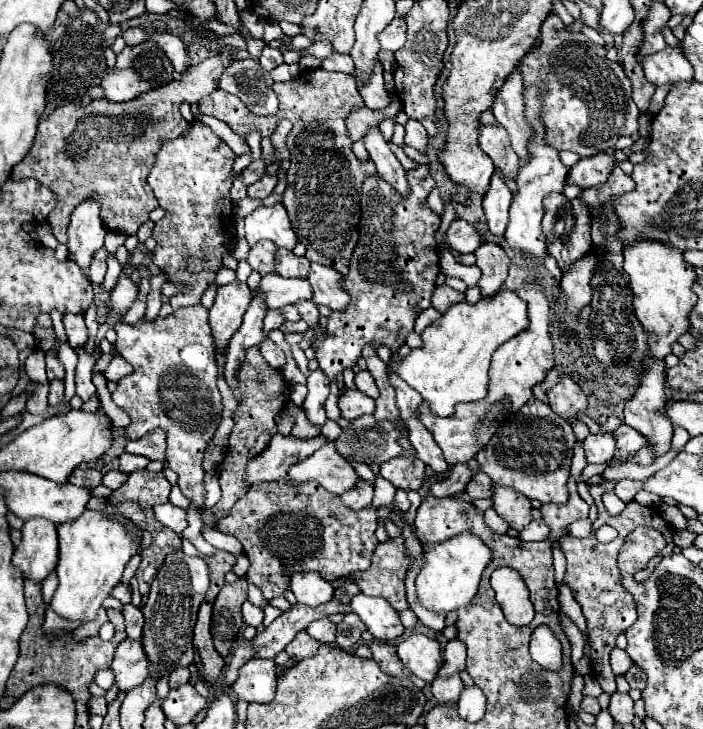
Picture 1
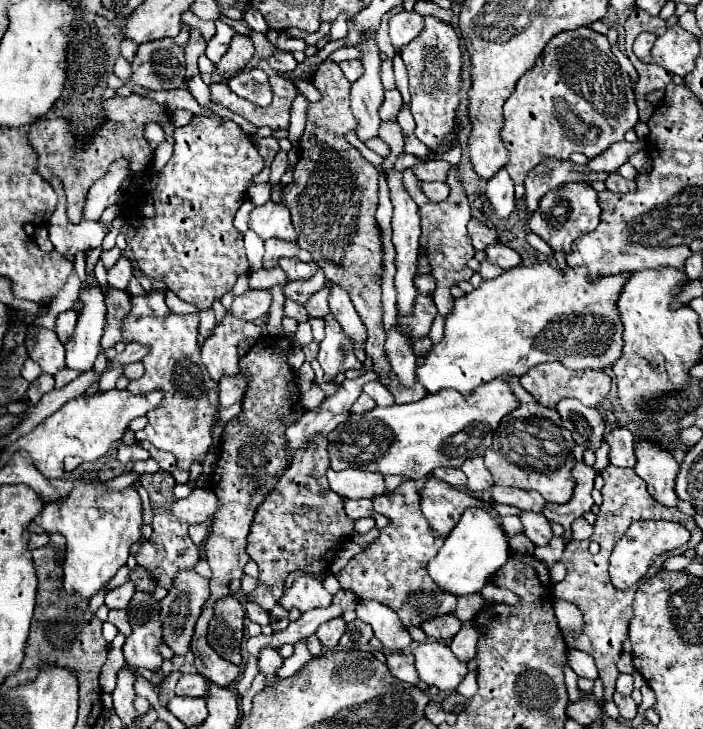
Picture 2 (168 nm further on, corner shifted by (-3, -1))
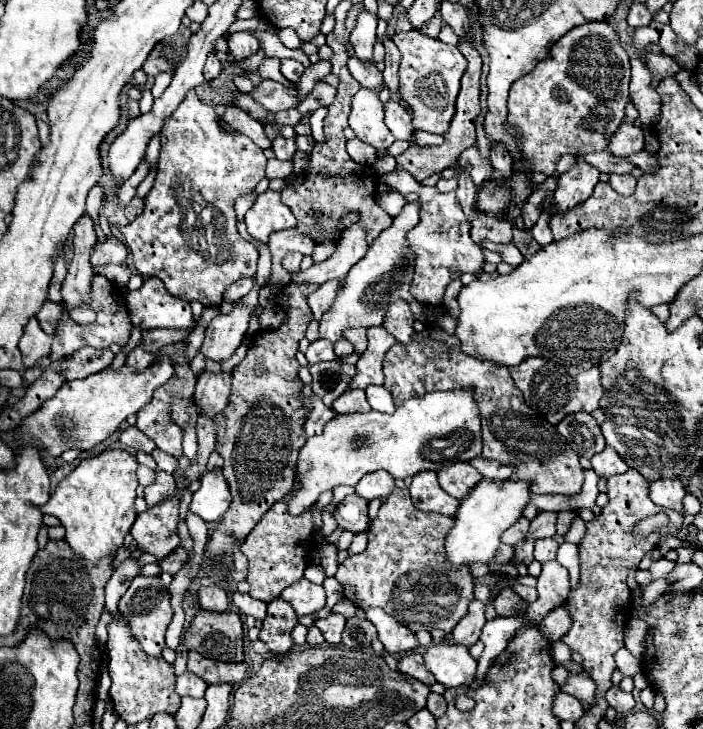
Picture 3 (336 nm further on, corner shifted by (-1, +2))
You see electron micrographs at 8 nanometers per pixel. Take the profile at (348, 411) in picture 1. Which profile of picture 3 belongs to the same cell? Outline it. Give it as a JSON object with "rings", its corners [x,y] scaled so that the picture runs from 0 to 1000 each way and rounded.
{"rings":[[[496,534],[471,556],[479,567],[522,567],[528,558],[522,553],[516,534]]]}

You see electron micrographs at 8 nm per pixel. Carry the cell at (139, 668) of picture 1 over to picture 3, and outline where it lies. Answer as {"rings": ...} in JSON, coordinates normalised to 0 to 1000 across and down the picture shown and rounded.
{"rings":[[[192,791],[186,805],[169,824],[169,838],[175,838],[175,844],[181,846],[192,877],[201,882],[201,890],[209,898],[226,901],[235,888],[235,863],[246,846],[246,833],[240,824],[243,824],[243,813],[232,802],[229,791],[226,794],[223,791]]]}

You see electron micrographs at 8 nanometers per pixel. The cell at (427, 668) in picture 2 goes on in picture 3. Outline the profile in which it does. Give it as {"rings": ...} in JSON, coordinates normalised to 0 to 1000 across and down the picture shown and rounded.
{"rings":[[[622,882],[613,885],[605,898],[605,915],[619,926],[633,942],[670,940],[676,934],[679,904],[670,901],[667,890],[650,882]]]}

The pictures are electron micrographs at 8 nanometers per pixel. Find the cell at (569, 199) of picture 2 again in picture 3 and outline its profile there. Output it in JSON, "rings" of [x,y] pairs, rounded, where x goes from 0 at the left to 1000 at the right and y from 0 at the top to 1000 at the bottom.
{"rings":[[[818,213],[818,226],[792,246],[792,262],[787,270],[789,289],[804,292],[812,284],[835,276],[849,248],[852,248],[852,232],[841,229],[829,215]]]}

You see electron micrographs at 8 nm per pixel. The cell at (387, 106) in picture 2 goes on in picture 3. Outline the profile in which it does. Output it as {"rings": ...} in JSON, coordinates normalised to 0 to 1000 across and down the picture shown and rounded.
{"rings":[[[562,139],[548,141],[548,171],[553,174],[553,180],[559,182],[562,191],[587,196],[590,174],[585,169],[585,158],[568,141],[562,141]]]}

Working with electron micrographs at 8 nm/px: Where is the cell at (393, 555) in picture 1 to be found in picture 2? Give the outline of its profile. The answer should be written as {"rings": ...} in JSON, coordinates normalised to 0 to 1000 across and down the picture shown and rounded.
{"rings":[[[576,656],[573,664],[553,680],[533,683],[531,697],[533,702],[548,705],[556,719],[542,727],[539,738],[531,746],[525,746],[514,760],[502,763],[496,774],[485,785],[479,785],[485,807],[502,809],[514,823],[539,823],[550,829],[565,840],[579,861],[596,859],[616,845],[644,840],[650,820],[644,815],[622,809],[619,798],[607,790],[605,782],[607,771],[619,765],[633,738],[622,735],[602,711],[596,700],[596,675],[590,669],[590,658]]]}

